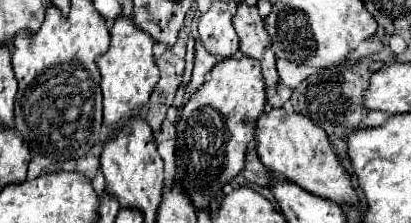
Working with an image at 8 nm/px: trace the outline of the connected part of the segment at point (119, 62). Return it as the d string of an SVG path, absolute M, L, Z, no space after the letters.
M121 17L111 27L109 51L97 59L101 71L101 91L103 91L103 125L115 127L129 111L145 107L149 103L151 91L159 79L159 69L153 63L153 39L141 29L133 29L131 19Z

